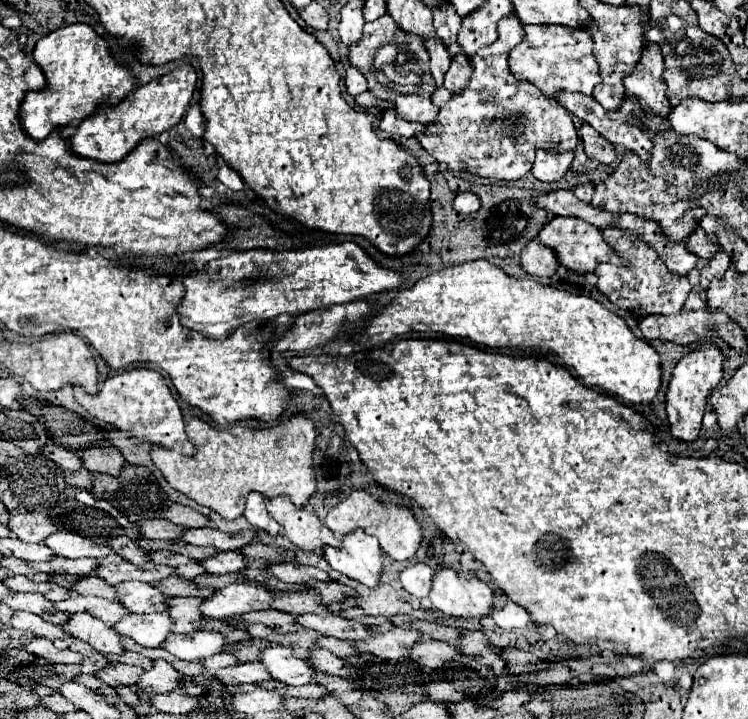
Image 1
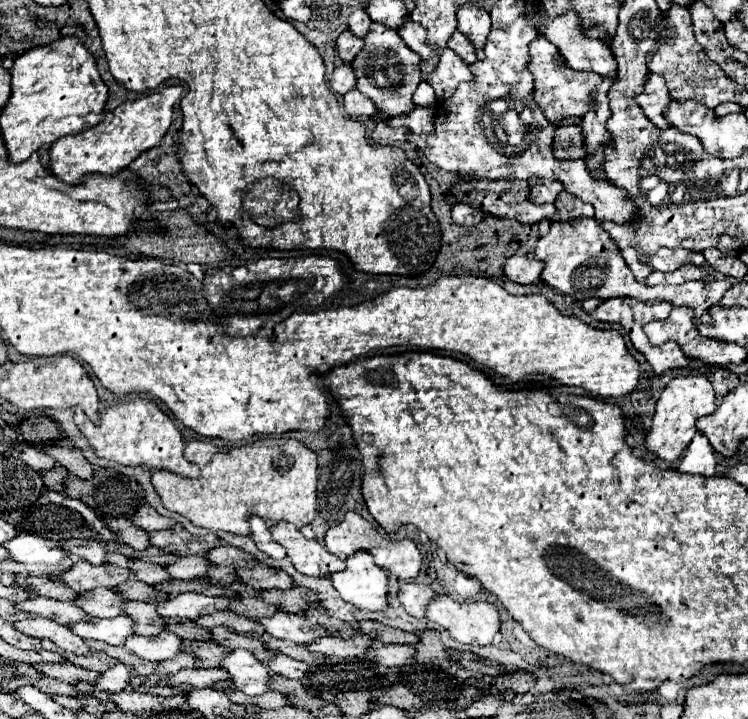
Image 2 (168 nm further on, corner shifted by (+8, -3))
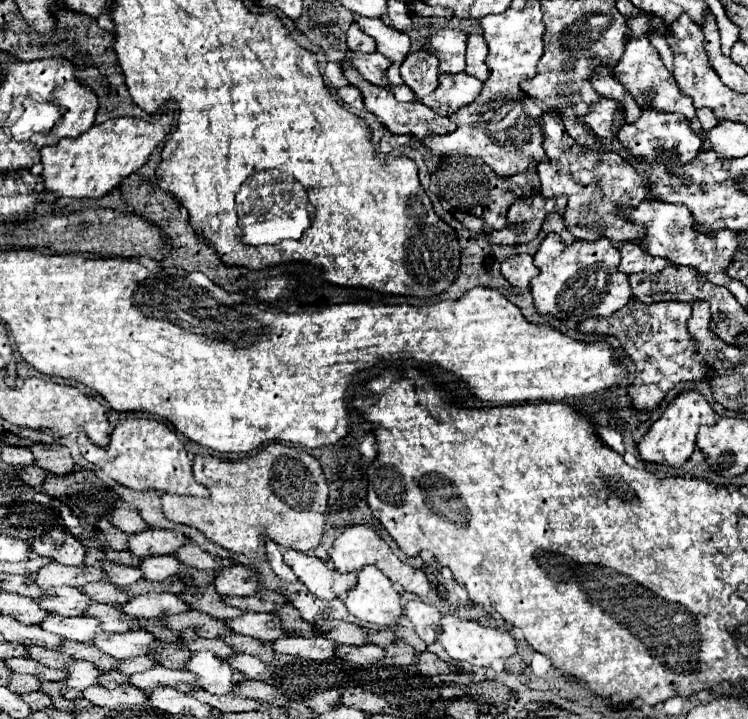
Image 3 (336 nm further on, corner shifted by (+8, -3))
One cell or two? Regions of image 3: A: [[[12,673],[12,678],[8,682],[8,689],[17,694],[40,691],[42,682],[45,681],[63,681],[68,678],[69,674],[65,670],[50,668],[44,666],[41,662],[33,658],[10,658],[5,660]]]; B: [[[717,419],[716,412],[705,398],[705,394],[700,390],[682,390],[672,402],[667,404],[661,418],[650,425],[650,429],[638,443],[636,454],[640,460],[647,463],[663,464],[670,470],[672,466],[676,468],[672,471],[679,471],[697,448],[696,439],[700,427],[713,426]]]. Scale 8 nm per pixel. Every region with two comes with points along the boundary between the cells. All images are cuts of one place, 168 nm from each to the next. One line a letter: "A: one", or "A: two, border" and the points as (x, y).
A: two, border (13, 672), (29, 673), (40, 683)
B: one

